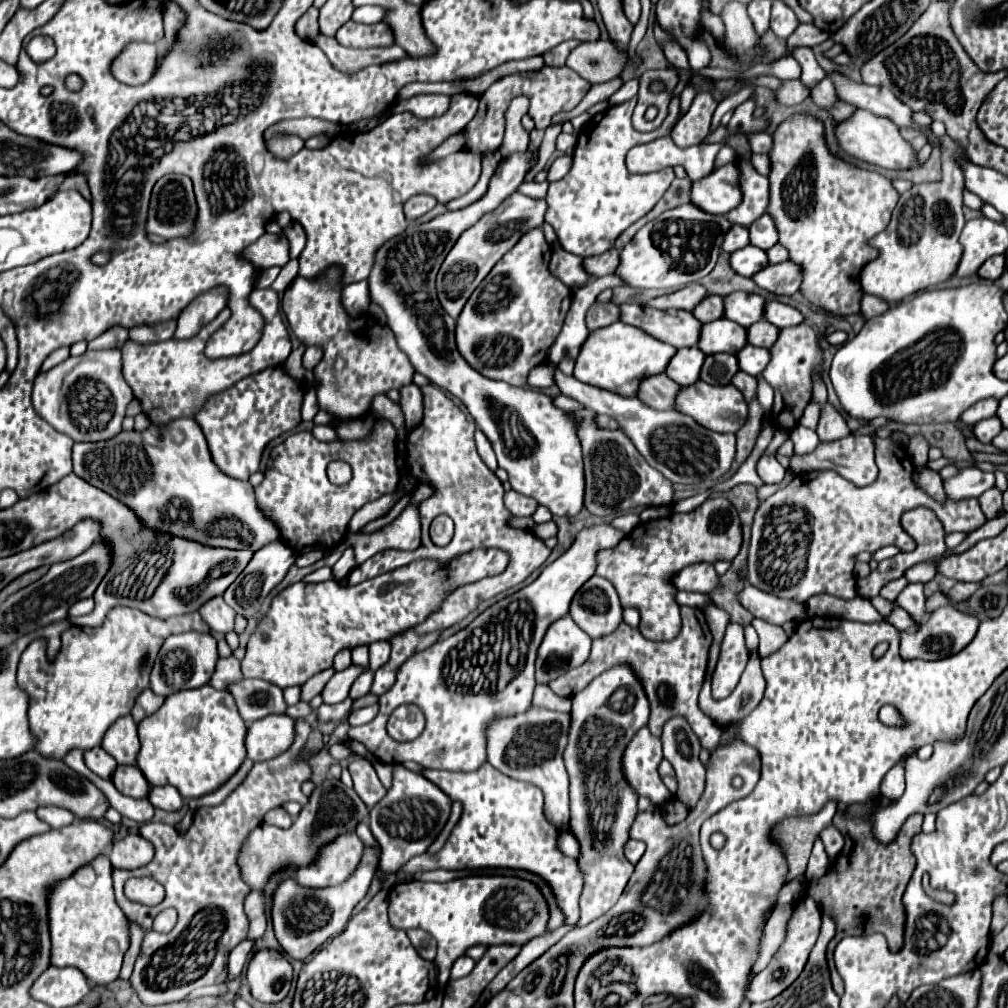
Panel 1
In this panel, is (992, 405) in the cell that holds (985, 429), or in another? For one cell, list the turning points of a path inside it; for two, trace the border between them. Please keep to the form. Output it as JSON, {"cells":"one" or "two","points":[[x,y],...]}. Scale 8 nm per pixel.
{"cells":"two","points":[[973,427],[974,424],[977,424],[978,422],[980,422],[980,420],[992,418],[992,416],[997,415]]}

